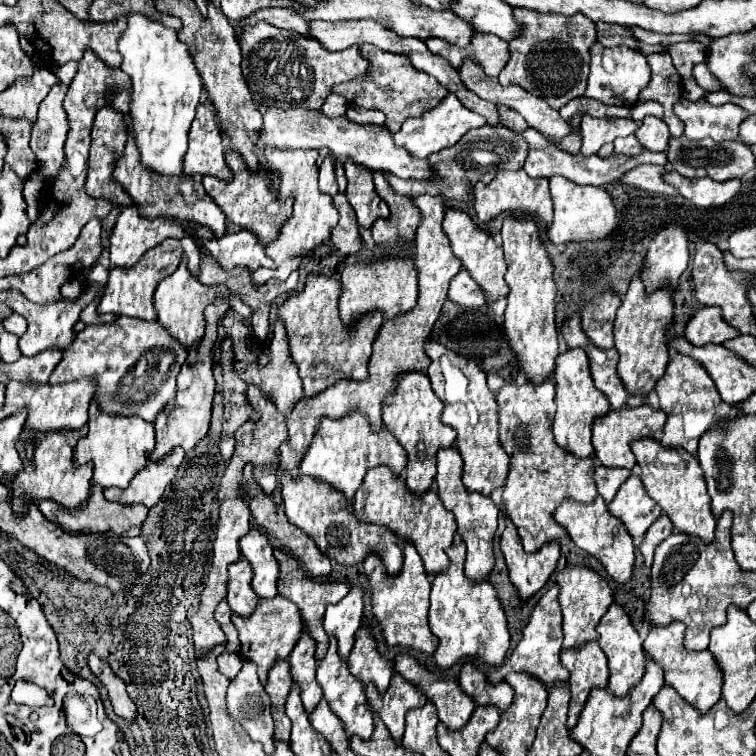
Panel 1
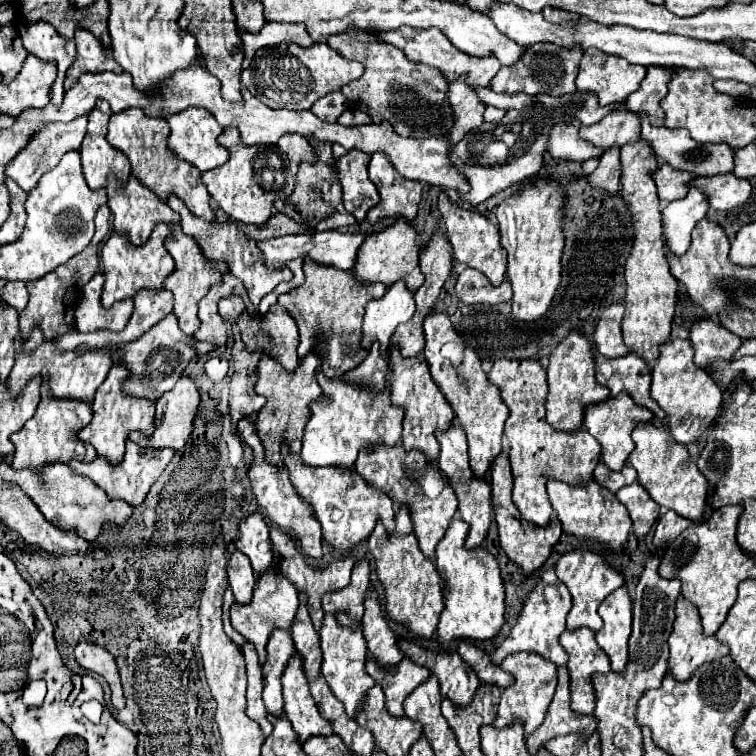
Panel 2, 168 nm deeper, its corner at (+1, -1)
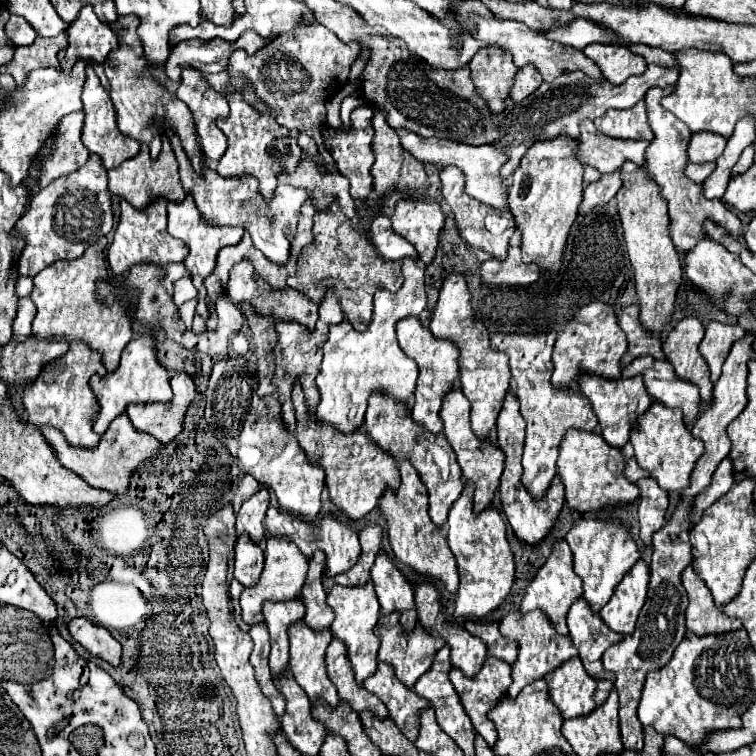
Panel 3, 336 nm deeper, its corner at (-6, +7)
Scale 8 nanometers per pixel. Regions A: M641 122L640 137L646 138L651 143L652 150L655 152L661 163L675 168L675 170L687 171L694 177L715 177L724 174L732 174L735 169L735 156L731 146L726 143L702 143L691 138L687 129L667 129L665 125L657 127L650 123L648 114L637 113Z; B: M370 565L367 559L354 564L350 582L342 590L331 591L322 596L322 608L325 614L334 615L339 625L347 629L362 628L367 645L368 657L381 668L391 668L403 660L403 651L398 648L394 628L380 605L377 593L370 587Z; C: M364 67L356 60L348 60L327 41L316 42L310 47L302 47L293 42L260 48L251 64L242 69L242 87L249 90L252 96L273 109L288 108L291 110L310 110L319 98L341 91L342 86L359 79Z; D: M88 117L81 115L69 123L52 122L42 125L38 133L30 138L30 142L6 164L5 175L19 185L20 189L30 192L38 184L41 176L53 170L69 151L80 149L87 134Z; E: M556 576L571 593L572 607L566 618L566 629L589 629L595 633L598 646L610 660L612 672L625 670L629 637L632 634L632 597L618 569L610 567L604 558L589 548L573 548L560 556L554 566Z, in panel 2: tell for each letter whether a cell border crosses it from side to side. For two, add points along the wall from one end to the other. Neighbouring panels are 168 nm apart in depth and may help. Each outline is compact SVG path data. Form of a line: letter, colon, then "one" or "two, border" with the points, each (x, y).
A: one
B: two, border (371, 588), (365, 593), (360, 626)
C: one
D: one
E: two, border (624, 585), (615, 589), (598, 606), (597, 612), (602, 619), (602, 626), (595, 633)

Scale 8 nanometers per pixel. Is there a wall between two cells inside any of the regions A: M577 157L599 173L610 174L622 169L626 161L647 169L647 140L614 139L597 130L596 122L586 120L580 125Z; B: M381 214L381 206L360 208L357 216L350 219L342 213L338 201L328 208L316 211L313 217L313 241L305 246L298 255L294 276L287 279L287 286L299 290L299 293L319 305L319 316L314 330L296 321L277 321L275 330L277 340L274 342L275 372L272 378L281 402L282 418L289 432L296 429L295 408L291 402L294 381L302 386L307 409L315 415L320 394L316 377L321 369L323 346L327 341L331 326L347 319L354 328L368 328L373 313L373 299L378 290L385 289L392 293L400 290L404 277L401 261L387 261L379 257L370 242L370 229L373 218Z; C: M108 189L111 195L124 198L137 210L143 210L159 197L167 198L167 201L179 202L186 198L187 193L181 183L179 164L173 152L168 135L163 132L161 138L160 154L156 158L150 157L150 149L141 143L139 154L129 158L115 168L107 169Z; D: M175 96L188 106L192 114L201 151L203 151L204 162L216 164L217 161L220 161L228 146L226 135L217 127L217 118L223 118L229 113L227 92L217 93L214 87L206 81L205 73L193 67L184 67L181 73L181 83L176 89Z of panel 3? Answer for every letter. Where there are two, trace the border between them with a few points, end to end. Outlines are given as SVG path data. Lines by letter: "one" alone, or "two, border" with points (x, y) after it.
A: one
B: two, border (319, 304), (323, 294), (330, 288), (334, 292), (345, 318)
C: one
D: one

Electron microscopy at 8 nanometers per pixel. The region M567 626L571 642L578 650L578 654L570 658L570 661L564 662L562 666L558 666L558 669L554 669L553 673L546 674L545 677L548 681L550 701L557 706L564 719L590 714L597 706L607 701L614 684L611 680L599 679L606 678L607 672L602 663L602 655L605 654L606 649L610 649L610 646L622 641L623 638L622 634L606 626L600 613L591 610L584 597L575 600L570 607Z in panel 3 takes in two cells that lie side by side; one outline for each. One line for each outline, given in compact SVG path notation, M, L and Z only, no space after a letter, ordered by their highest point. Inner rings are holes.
M584 597L575 600L570 607L567 626L571 642L588 675L594 679L606 678L602 655L610 646L622 641L623 635L608 628L600 613L591 610Z
M573 656L570 661L558 666L553 673L546 674L545 679L548 681L550 701L557 706L564 719L590 714L597 706L601 706L607 701L608 695L614 687L611 680L591 678L578 656Z

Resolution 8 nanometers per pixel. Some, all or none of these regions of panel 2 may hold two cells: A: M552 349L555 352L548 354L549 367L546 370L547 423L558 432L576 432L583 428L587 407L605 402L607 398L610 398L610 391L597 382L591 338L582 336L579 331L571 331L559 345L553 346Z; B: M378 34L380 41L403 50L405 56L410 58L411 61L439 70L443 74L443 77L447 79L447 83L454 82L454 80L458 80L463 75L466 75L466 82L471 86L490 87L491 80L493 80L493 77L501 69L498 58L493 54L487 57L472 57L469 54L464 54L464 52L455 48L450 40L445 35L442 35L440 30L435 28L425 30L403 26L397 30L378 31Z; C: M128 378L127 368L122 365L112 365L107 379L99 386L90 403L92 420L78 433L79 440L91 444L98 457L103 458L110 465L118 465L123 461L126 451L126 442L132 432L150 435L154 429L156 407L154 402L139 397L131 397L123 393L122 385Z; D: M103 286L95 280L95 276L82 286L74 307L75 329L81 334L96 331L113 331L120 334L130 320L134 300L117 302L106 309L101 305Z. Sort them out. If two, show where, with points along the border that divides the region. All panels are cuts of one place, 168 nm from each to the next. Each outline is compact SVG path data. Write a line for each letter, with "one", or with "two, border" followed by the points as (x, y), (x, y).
A: one
B: one
C: one
D: one

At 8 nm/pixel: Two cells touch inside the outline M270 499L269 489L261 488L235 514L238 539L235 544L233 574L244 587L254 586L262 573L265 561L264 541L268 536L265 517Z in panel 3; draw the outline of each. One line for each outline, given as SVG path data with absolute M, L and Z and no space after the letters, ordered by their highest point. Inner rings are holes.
M261 488L242 504L240 511L235 514L237 535L245 533L251 541L264 544L268 536L265 517L270 507L270 499L269 489Z
M239 534L235 544L234 578L244 587L254 586L260 578L265 561L264 544Z

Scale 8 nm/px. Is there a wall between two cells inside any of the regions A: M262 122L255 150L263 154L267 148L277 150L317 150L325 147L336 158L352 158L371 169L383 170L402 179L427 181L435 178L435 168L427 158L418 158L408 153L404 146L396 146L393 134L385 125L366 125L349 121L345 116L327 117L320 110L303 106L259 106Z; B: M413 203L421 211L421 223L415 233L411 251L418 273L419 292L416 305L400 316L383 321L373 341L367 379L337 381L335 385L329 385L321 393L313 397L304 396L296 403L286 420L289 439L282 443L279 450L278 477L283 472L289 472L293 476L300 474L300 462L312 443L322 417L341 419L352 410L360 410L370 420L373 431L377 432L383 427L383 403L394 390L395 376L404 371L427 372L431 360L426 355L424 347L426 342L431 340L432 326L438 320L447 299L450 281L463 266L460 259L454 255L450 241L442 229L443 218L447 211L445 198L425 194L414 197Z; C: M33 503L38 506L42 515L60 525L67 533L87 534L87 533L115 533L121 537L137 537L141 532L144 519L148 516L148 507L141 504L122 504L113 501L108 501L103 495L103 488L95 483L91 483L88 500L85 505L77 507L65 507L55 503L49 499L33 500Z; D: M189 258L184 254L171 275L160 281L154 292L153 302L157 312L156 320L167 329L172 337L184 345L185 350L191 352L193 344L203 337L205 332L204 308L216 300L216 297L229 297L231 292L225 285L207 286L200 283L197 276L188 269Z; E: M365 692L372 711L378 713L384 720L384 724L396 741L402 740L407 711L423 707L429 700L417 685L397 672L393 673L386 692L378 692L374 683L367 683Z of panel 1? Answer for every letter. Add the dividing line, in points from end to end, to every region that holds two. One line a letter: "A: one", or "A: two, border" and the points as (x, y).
A: one
B: one
C: one
D: one
E: one

